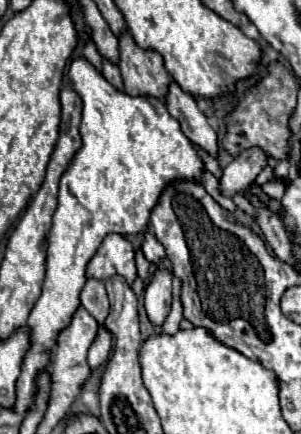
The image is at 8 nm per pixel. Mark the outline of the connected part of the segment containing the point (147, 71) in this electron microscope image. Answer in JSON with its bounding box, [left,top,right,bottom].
[119,33,173,103]

